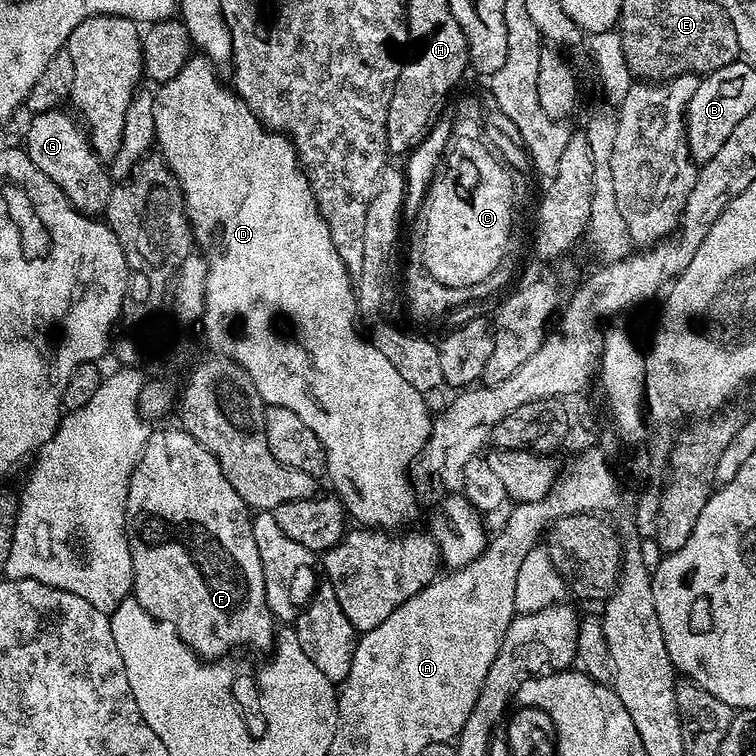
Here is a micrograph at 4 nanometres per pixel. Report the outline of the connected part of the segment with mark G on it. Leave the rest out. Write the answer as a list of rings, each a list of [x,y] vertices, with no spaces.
[[[64,110],[38,112],[31,117],[28,133],[24,136],[22,147],[28,153],[30,162],[66,194],[66,198],[76,209],[86,216],[99,217],[106,210],[106,202],[110,202],[110,194],[114,180],[108,177],[104,169],[105,161],[96,155],[81,121],[75,115],[67,116]]]

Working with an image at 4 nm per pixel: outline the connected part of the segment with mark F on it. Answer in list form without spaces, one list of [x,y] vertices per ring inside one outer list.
[[[183,430],[176,432],[149,431],[148,441],[142,450],[140,460],[136,464],[134,474],[130,478],[128,497],[126,498],[126,518],[124,519],[124,532],[128,536],[130,546],[130,562],[132,563],[132,590],[131,595],[147,610],[155,620],[164,620],[176,627],[176,633],[182,638],[187,648],[191,648],[197,656],[205,661],[212,662],[217,658],[224,658],[227,652],[240,648],[243,644],[249,644],[252,648],[271,649],[274,644],[274,617],[268,609],[266,598],[266,586],[262,578],[262,562],[258,558],[258,545],[254,543],[252,533],[252,516],[247,504],[238,498],[238,490],[226,482],[226,474],[222,474],[222,466],[191,434]]]

